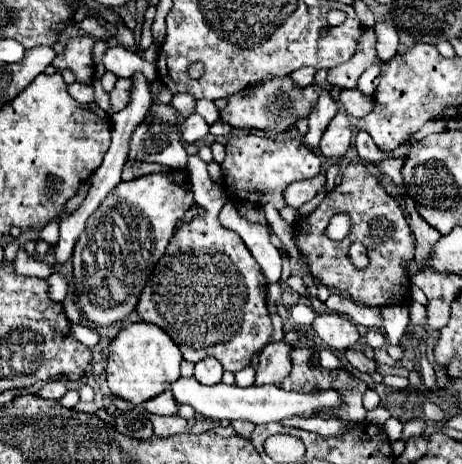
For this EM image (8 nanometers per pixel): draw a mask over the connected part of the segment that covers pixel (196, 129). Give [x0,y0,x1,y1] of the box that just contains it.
[180,113,210,141]

